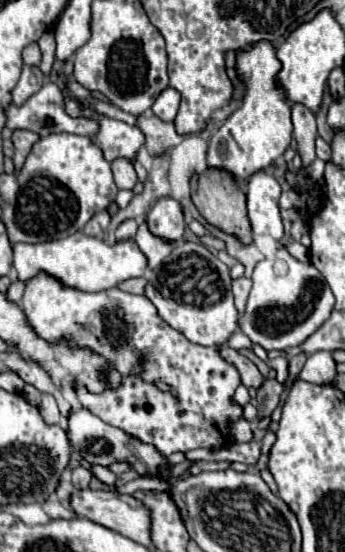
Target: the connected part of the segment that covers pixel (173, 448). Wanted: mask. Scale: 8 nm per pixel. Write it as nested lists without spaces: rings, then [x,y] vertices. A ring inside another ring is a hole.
[[[40,273],[40,275],[36,275],[34,279],[30,279],[30,281],[26,283],[26,291],[24,291],[24,297],[22,297],[20,305],[22,305],[22,311],[26,313],[26,319],[30,321],[30,327],[32,327],[34,333],[38,333],[38,337],[42,337],[44,341],[50,341],[50,343],[68,343],[72,349],[90,349],[92,353],[98,353],[100,357],[104,357],[104,361],[108,363],[110,369],[120,371],[120,375],[122,375],[120,385],[114,387],[114,389],[106,387],[102,393],[90,393],[88,389],[82,389],[82,385],[74,385],[74,391],[76,391],[78,401],[80,401],[86,409],[90,409],[94,415],[98,415],[102,421],[106,421],[108,425],[126,431],[130,437],[138,437],[140,441],[146,441],[146,443],[154,445],[154,447],[158,449],[158,453],[162,453],[164,457],[170,455],[170,453],[178,453],[178,451],[180,451],[180,453],[186,453],[186,451],[198,449],[198,447],[202,447],[202,449],[216,449],[216,451],[218,451],[218,449],[224,447],[224,443],[226,443],[226,445],[230,443],[230,427],[232,427],[234,421],[240,421],[240,419],[242,419],[242,407],[234,401],[234,391],[236,391],[238,385],[240,385],[240,373],[238,373],[238,369],[234,369],[234,365],[230,365],[230,363],[220,355],[220,347],[194,345],[194,343],[190,343],[186,337],[182,337],[182,333],[178,333],[176,329],[172,329],[170,325],[166,325],[166,323],[158,317],[156,307],[150,303],[148,297],[124,293],[124,291],[120,291],[118,287],[112,287],[112,289],[106,289],[106,291],[98,291],[98,293],[84,293],[84,291],[68,289],[68,287],[60,285],[54,277],[46,275],[46,273]],[[156,381],[164,381],[166,385],[172,387],[172,391],[162,391],[160,387],[156,387]]]

